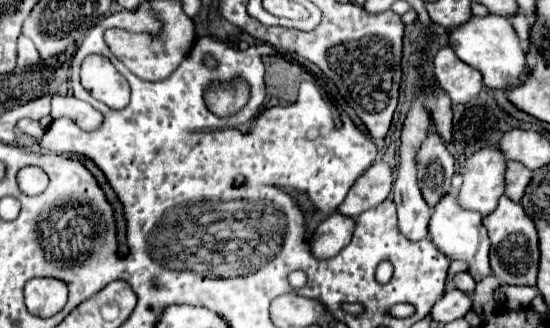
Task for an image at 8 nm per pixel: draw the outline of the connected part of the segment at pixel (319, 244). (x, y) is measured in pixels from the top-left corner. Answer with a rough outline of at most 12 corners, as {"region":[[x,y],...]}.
{"region":[[339,212],[317,226],[313,254],[329,258],[351,242],[355,218]]}

